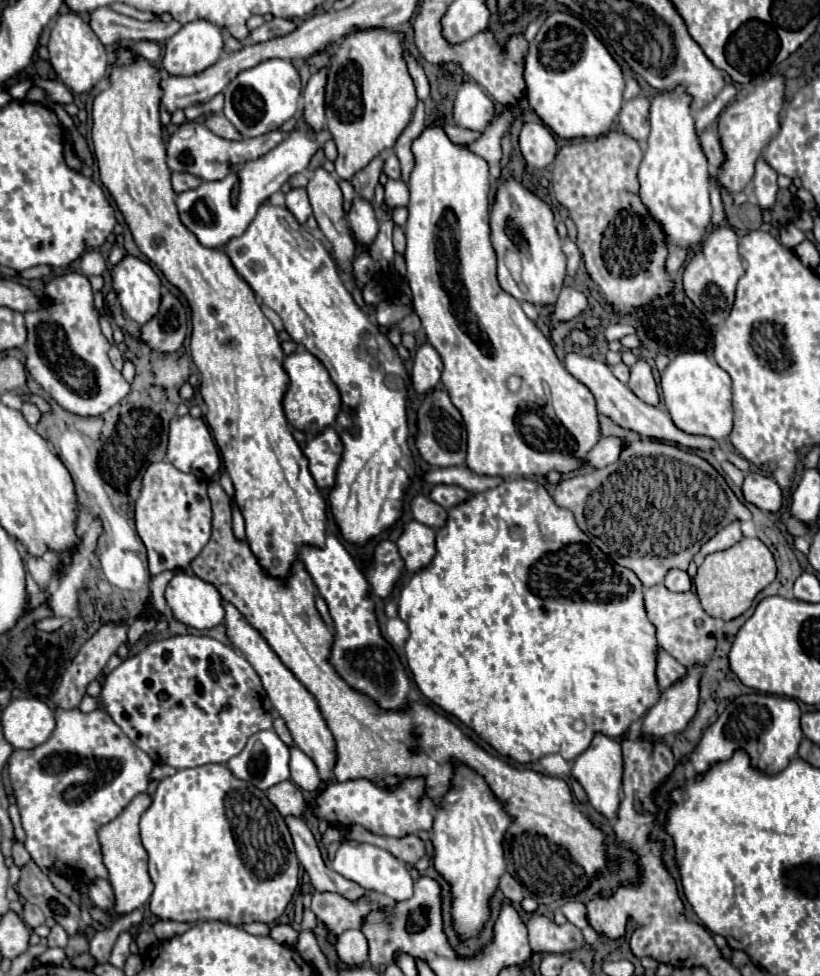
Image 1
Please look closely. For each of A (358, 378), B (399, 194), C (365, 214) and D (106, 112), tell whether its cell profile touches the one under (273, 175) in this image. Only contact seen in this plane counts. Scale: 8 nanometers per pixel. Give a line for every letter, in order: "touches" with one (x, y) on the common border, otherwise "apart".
A: touches (248, 226)
B: apart
C: apart
D: touches (188, 228)

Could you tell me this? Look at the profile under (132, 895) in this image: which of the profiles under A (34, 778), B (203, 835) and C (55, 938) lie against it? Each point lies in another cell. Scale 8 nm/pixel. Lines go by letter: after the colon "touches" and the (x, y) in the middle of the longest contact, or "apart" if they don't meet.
A: touches (110, 822)
B: touches (146, 850)
C: apart

